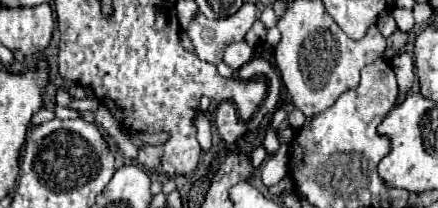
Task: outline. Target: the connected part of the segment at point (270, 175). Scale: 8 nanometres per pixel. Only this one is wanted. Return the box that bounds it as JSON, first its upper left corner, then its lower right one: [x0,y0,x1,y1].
[260,143,290,187]

